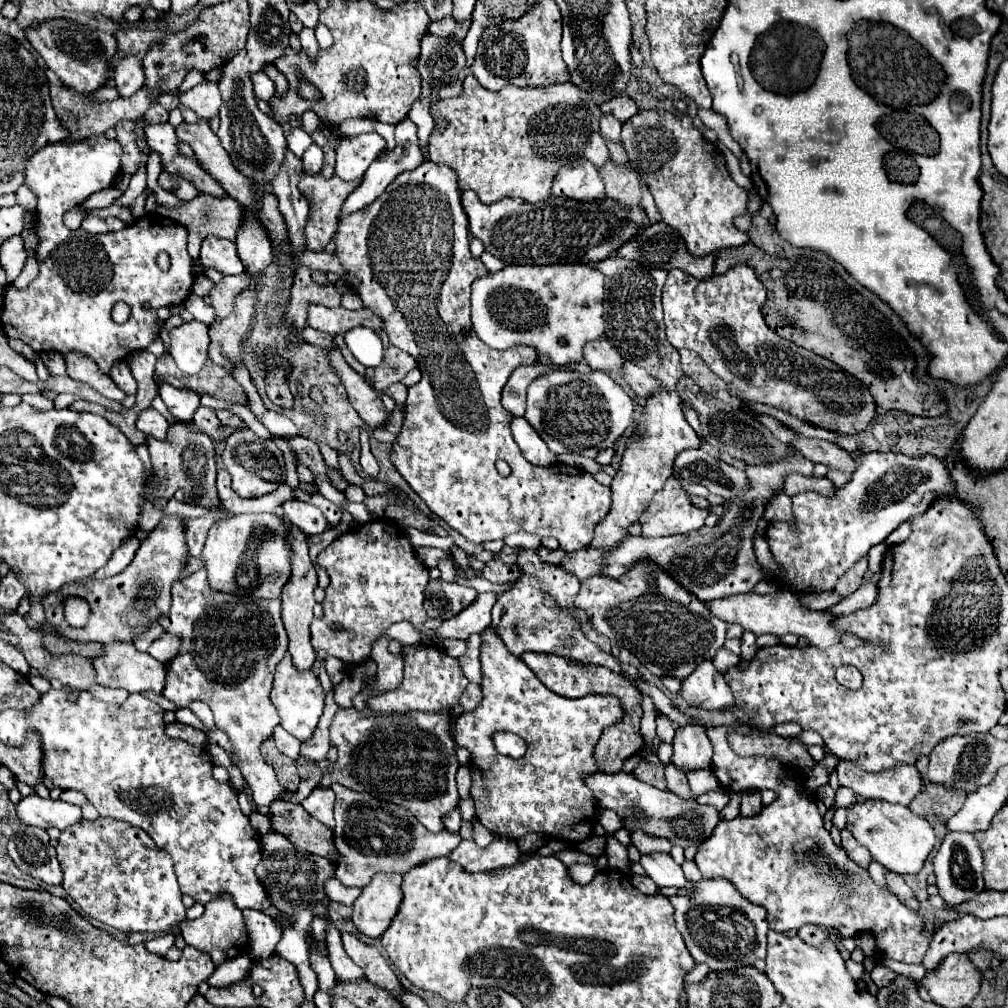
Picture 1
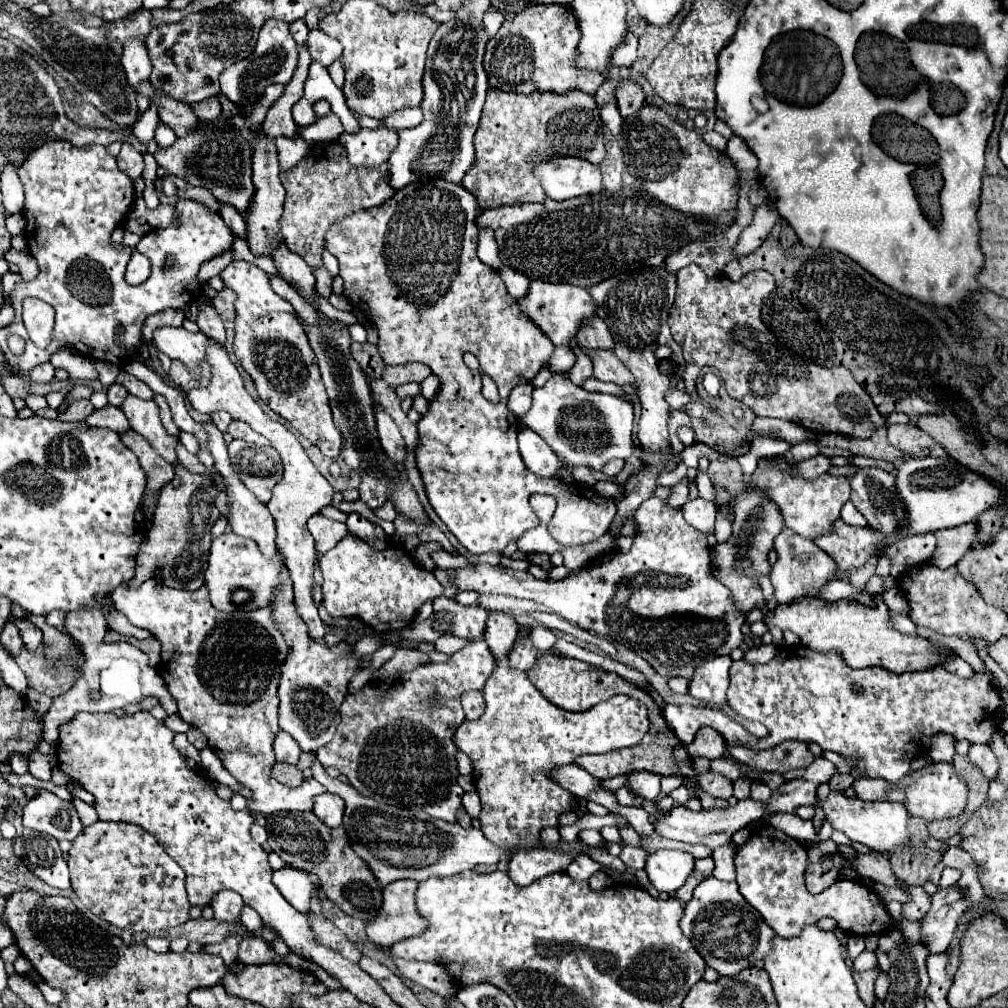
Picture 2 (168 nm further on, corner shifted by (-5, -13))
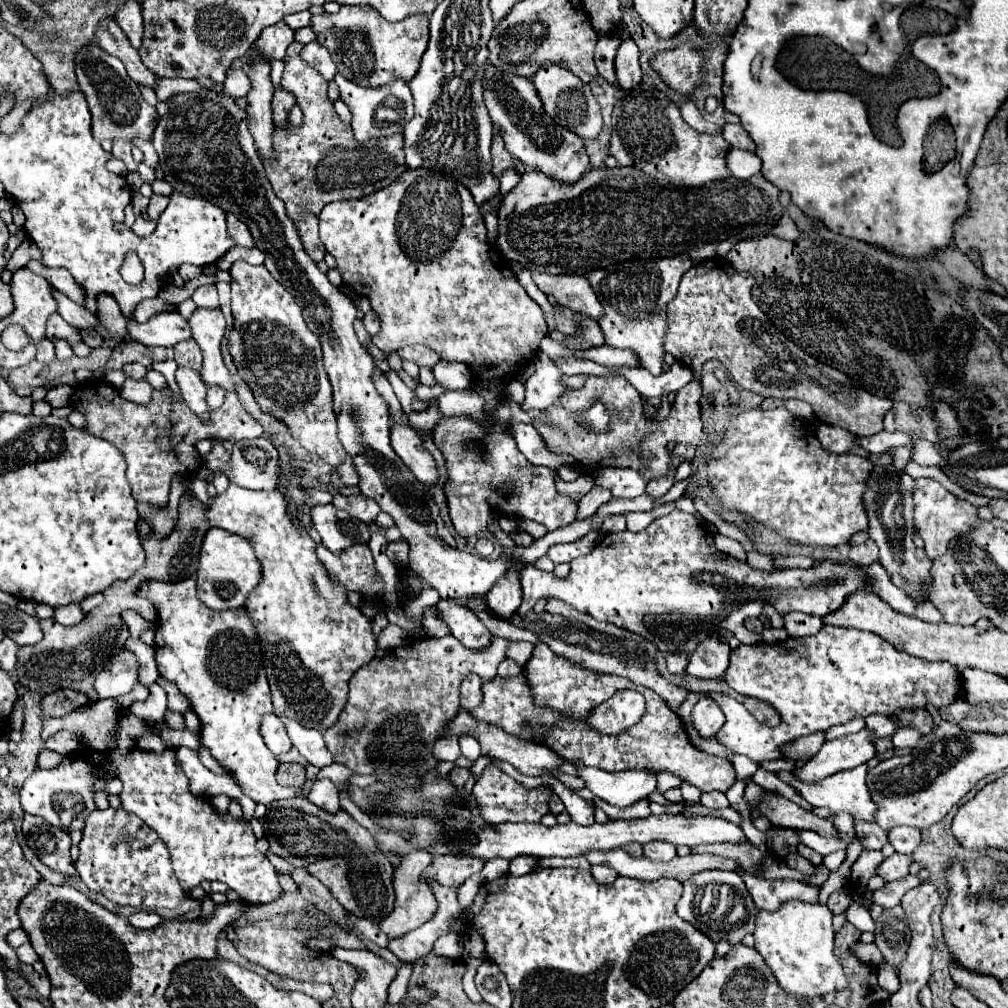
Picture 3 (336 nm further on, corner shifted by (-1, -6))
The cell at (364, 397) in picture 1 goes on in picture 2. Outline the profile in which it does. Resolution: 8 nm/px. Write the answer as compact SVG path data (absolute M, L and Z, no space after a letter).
M376 407L376 423L378 423L378 435L380 435L380 443L384 447L384 451L388 453L388 457L392 461L398 461L404 465L406 461L406 447L404 447L404 439L396 427L396 423L392 421L392 417L382 409Z

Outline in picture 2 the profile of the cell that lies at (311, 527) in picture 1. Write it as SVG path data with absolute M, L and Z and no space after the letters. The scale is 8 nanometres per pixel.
M320 513L314 515L314 517L310 517L308 529L310 529L310 533L312 533L314 539L316 539L316 549L318 549L318 553L330 551L332 547L336 547L336 543L338 543L342 537L348 535L346 523L328 519L328 517L320 515Z

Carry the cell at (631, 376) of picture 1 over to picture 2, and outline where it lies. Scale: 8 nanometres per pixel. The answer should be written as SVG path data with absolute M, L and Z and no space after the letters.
M612 351L610 353L588 353L588 357L592 359L596 379L612 381L616 385L624 385L624 383L636 385L634 375L616 359L616 355Z

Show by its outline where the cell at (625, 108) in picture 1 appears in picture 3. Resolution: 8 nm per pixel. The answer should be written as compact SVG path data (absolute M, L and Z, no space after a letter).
M626 38L620 42L616 60L614 60L614 68L616 68L618 86L622 92L630 92L634 86L638 86L642 82L642 70L638 64L638 56L640 56L640 50L634 44L634 40Z

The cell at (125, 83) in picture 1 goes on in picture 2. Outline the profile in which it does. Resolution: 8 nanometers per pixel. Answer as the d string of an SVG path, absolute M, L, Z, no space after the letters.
M138 39L124 41L124 53L122 53L122 67L126 71L128 83L136 89L142 79L148 79L152 73L152 63L146 51L146 43Z

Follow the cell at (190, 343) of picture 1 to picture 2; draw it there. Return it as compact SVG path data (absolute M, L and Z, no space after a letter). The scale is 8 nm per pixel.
M158 327L152 337L158 351L166 353L170 359L180 359L186 365L198 365L206 357L204 333L190 333L184 327Z

